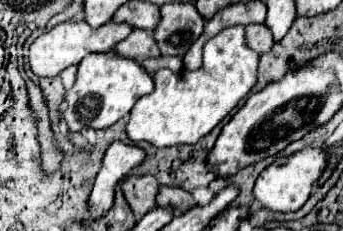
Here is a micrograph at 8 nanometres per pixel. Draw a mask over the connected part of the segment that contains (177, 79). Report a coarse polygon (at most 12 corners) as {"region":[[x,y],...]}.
{"region":[[246,27],[206,43],[200,69],[154,73],[126,125],[136,143],[198,143],[250,93]]}

